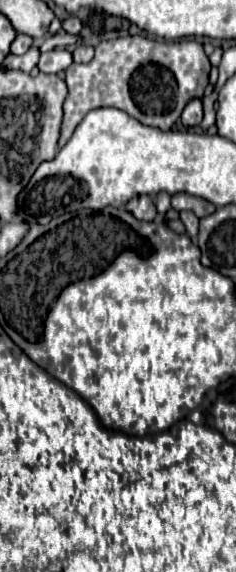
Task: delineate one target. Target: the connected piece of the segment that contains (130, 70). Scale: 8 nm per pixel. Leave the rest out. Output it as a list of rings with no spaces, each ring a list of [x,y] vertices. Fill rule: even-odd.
[[[129,35],[101,41],[89,63],[73,63],[65,71],[69,95],[63,105],[65,115],[61,121],[59,147],[69,141],[81,119],[97,107],[117,107],[143,125],[169,131],[181,117],[183,107],[191,99],[203,97],[209,83],[209,69],[211,65],[203,45],[193,39],[165,43],[143,35]]]

